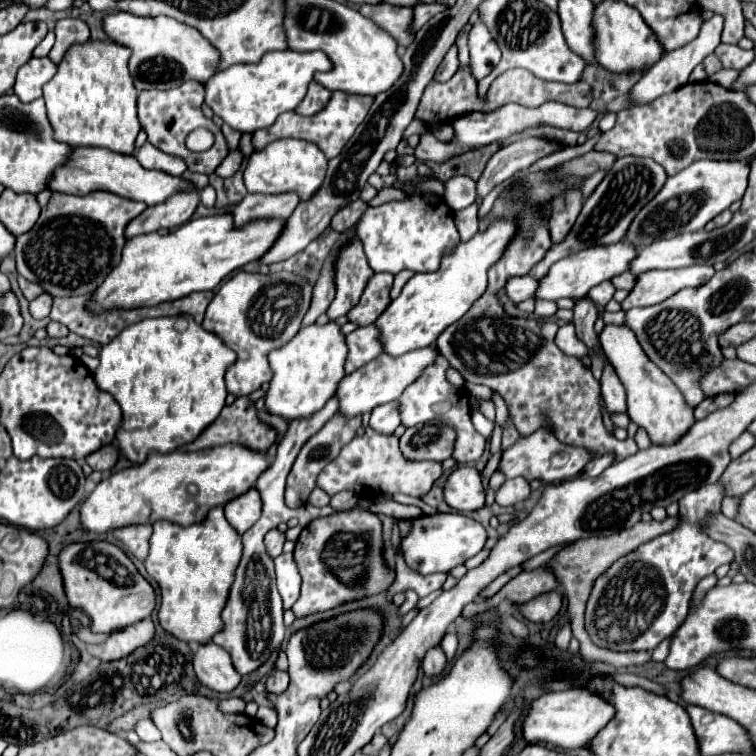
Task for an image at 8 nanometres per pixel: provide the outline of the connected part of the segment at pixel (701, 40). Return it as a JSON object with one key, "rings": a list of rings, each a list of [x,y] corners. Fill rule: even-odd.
{"rings":[[[714,15],[712,19],[708,19],[708,21],[702,25],[702,29],[700,29],[700,33],[698,33],[698,37],[696,37],[694,41],[690,41],[688,45],[684,45],[684,47],[680,47],[680,49],[676,49],[676,51],[672,51],[672,53],[664,53],[664,57],[660,57],[660,61],[658,61],[656,65],[652,65],[652,69],[632,87],[630,97],[632,97],[636,103],[646,105],[648,101],[658,99],[660,95],[672,93],[672,91],[680,89],[682,85],[686,85],[686,83],[688,83],[688,77],[690,77],[690,73],[692,73],[692,69],[694,69],[698,63],[702,63],[702,59],[704,59],[708,53],[712,53],[712,51],[720,45],[722,23],[724,23],[724,19],[722,19],[720,15]]]}

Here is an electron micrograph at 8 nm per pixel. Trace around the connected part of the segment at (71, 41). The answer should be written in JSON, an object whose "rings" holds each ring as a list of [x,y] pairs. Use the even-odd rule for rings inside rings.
{"rings":[[[62,19],[62,21],[58,21],[54,33],[56,33],[56,43],[54,43],[54,47],[52,47],[52,51],[50,51],[48,57],[50,57],[56,65],[64,59],[66,51],[68,51],[72,45],[76,45],[76,43],[86,43],[86,41],[90,39],[88,25],[86,25],[84,21],[80,21],[80,19]]]}

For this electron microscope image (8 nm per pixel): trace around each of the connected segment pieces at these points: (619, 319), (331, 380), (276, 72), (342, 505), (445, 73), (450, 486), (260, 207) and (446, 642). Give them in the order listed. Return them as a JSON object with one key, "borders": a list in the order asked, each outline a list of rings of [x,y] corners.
{"borders":[[[[595,303],[595,306],[598,310],[598,314],[603,317],[605,324],[625,325],[625,311],[620,310],[612,313],[608,312],[605,307],[598,305],[597,303]]],[[[330,321],[326,325],[308,325],[298,331],[298,335],[280,349],[268,353],[268,361],[272,365],[274,377],[270,381],[266,393],[266,407],[272,415],[280,415],[286,419],[308,417],[314,411],[322,409],[328,397],[336,393],[336,387],[344,373],[344,361],[348,355],[346,335],[340,325]]],[[[286,49],[286,51],[270,51],[258,63],[232,65],[226,71],[214,73],[208,79],[208,83],[206,83],[206,103],[232,129],[236,129],[240,133],[246,133],[246,131],[248,133],[254,133],[258,129],[270,127],[280,113],[294,111],[298,107],[298,103],[304,99],[306,89],[308,89],[310,81],[314,79],[314,73],[318,73],[318,71],[330,71],[330,69],[332,69],[332,61],[322,51],[292,51],[292,49]]],[[[338,493],[338,495],[334,495],[334,497],[330,499],[330,505],[336,507],[338,511],[342,511],[342,509],[352,509],[352,505],[356,505],[356,503],[358,503],[358,497],[356,497],[354,493]]],[[[452,45],[452,47],[450,47],[450,51],[446,53],[444,61],[440,63],[440,67],[438,67],[438,71],[436,71],[434,79],[436,79],[436,81],[448,81],[448,79],[456,73],[458,65],[460,65],[460,63],[458,63],[458,47],[456,47],[456,45]]],[[[474,467],[456,469],[444,487],[444,501],[458,513],[478,511],[484,507],[482,477]]],[[[280,193],[280,197],[268,197],[268,195],[246,195],[242,203],[238,203],[234,213],[234,223],[242,227],[246,221],[252,219],[266,219],[266,217],[278,217],[288,219],[296,205],[300,203],[300,197],[296,193]]],[[[448,633],[448,635],[442,639],[440,647],[442,647],[442,651],[444,651],[446,659],[448,659],[448,661],[452,661],[452,659],[454,659],[454,655],[456,655],[456,649],[458,649],[458,639],[456,639],[456,635],[454,635],[454,633]]]]}

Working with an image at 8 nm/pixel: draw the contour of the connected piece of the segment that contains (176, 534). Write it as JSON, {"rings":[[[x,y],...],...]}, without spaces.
{"rings":[[[222,507],[210,509],[208,517],[198,525],[182,527],[170,521],[156,521],[152,529],[144,567],[160,587],[158,621],[176,639],[204,645],[224,629],[220,615],[242,557],[242,537],[232,531]]]}

